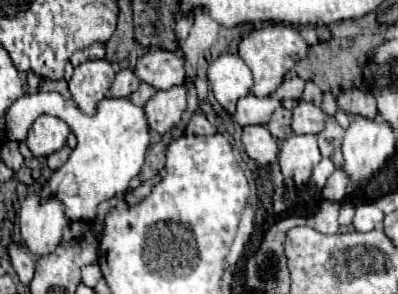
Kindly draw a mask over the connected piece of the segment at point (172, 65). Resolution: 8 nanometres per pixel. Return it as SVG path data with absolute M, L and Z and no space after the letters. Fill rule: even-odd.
M150 49L142 57L138 57L134 73L140 81L152 85L156 91L166 91L174 85L184 85L186 81L184 59L158 49Z

